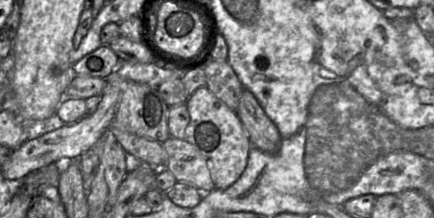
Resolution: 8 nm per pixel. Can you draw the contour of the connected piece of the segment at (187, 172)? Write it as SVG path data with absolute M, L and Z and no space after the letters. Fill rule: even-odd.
M170 136L162 146L167 153L165 168L177 181L190 183L202 193L209 193L215 188L205 158L186 139Z

